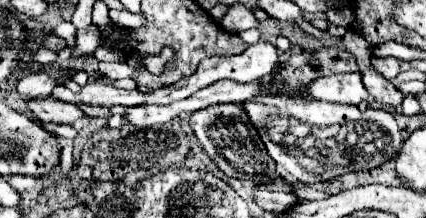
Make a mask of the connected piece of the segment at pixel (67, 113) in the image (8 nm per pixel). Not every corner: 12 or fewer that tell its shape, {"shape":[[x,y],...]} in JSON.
{"shape":[[29,100],[29,110],[45,124],[73,124],[87,118],[79,106]]}

